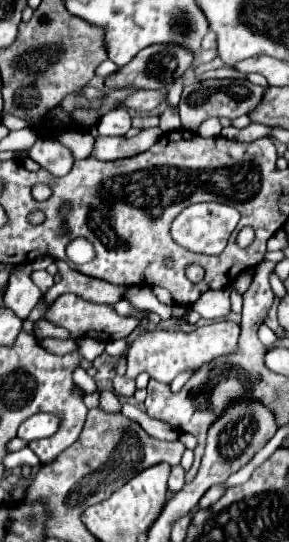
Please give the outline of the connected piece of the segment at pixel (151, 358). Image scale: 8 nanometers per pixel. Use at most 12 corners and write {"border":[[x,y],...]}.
{"border":[[232,320],[188,334],[150,330],[126,352],[128,378],[170,384],[238,350]]}

